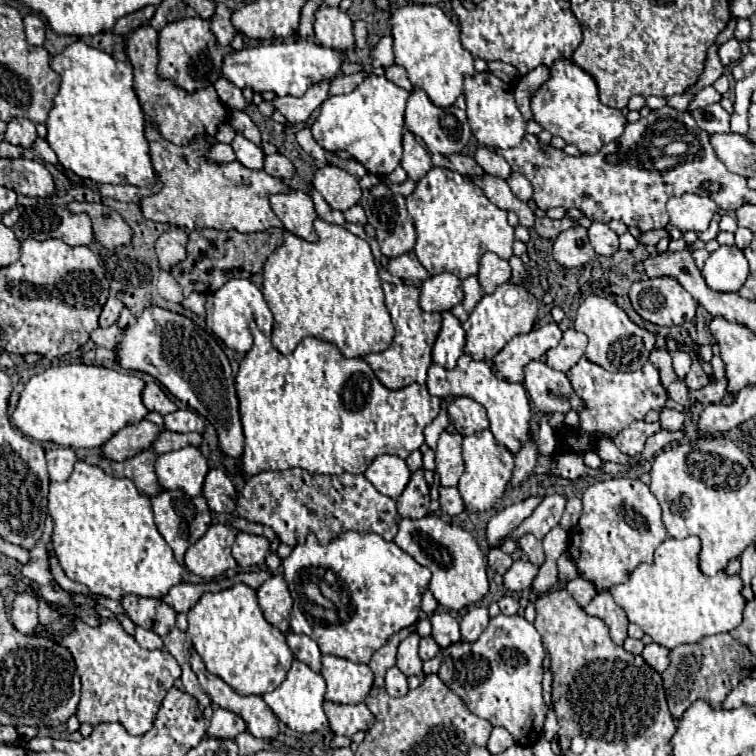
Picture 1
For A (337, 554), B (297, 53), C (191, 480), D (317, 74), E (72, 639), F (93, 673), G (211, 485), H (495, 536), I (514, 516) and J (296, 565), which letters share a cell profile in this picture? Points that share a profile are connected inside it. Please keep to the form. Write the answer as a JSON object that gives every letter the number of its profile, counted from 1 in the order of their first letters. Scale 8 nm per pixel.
{"A":1,"B":2,"C":3,"D":2,"E":4,"F":4,"G":5,"H":6,"I":6,"J":1}

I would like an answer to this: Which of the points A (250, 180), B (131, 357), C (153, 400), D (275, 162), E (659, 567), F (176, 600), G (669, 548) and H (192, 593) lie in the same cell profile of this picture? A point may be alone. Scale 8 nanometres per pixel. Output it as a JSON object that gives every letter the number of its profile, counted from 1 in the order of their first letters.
{"A":1,"B":2,"C":3,"D":4,"E":5,"F":6,"G":5,"H":6}

